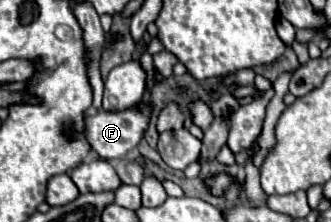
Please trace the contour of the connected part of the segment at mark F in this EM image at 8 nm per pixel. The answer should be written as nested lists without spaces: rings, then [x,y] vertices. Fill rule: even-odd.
[[[134,107],[134,109],[126,109],[126,111],[118,111],[118,113],[106,113],[106,111],[88,113],[88,115],[84,115],[84,137],[100,159],[104,159],[104,161],[120,159],[140,143],[140,139],[148,127],[148,113],[150,113],[148,107],[144,107],[144,109]]]

